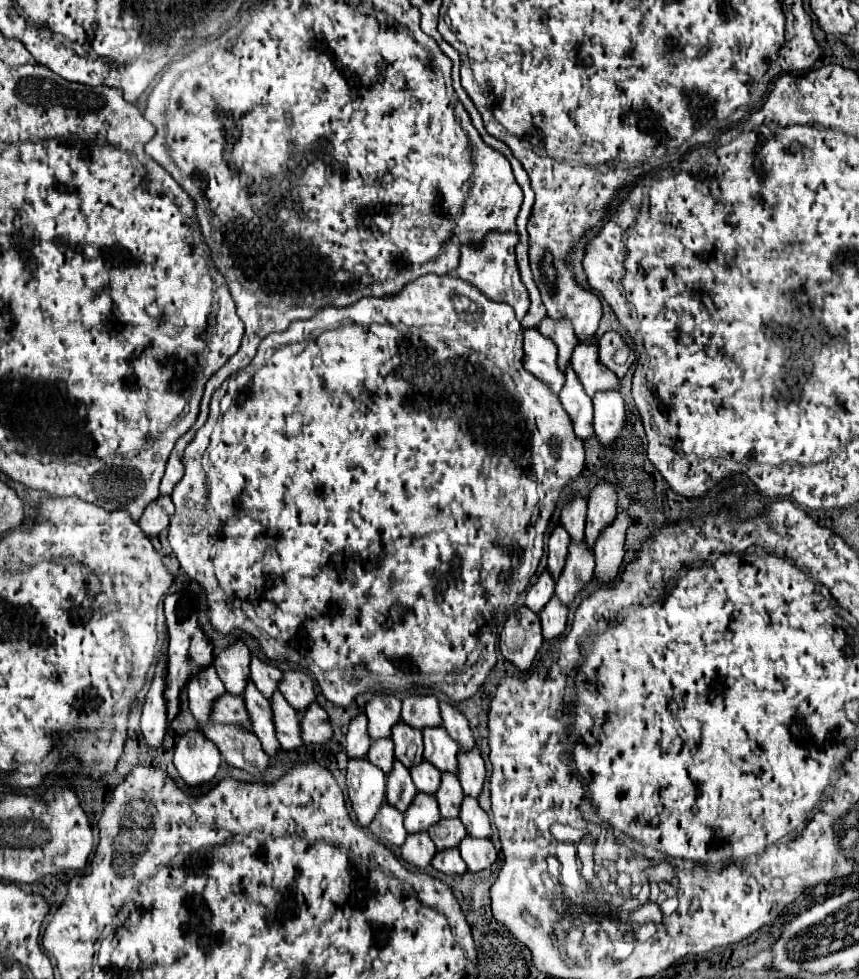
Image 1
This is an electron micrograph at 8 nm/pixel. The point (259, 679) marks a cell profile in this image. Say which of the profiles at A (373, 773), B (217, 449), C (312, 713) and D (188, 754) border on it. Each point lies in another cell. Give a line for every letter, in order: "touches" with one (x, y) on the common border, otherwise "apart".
A: apart
B: touches (270, 661)
C: apart
D: apart

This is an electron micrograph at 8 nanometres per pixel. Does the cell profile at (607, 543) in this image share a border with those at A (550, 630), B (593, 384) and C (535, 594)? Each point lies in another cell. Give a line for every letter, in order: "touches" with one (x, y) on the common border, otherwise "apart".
A: apart
B: apart
C: apart

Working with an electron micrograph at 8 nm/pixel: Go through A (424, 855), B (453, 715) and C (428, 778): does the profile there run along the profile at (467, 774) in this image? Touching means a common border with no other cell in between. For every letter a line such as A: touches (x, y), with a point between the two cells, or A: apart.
A: apart
B: touches (467, 751)
C: apart

